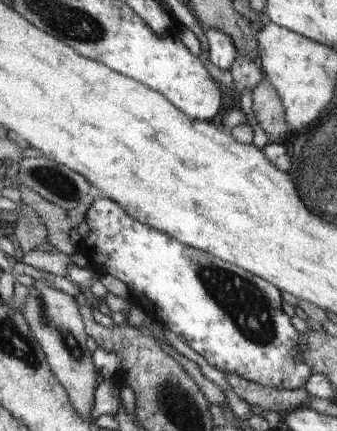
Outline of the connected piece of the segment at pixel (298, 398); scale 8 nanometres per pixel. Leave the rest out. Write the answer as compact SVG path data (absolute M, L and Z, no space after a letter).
M224 372L224 375L240 400L244 400L250 406L262 407L264 411L287 414L298 407L306 406L308 399L312 397L304 388L276 389L248 381L236 373Z

